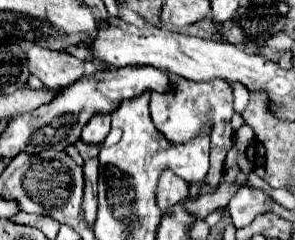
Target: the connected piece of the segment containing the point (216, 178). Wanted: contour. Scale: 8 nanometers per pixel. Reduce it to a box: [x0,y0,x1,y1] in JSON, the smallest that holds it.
[151,74,233,184]

